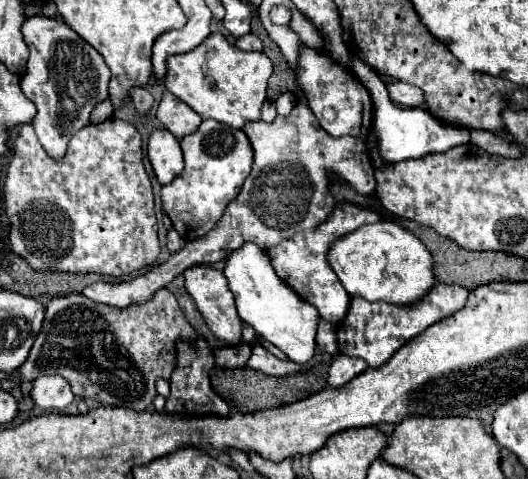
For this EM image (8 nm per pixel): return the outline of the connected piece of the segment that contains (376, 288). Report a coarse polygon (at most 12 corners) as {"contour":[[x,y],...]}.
{"contour":[[392,221],[330,245],[350,295],[410,305],[436,283],[424,243]]}

